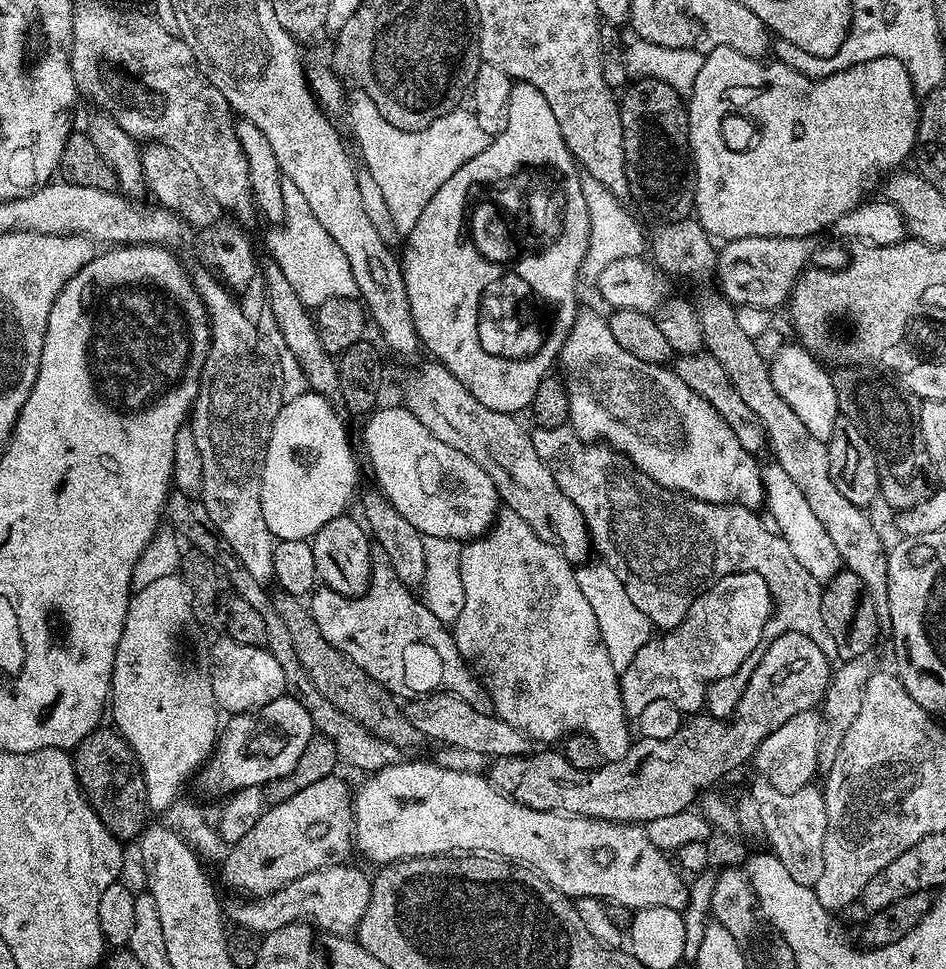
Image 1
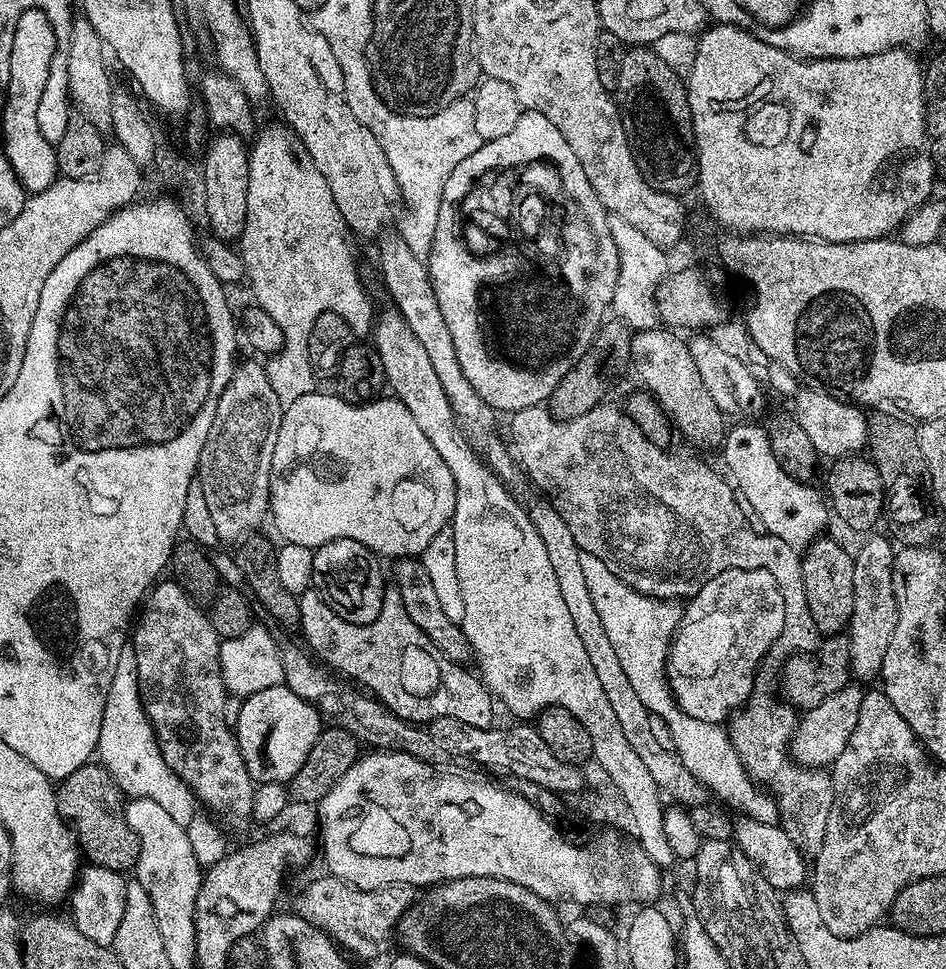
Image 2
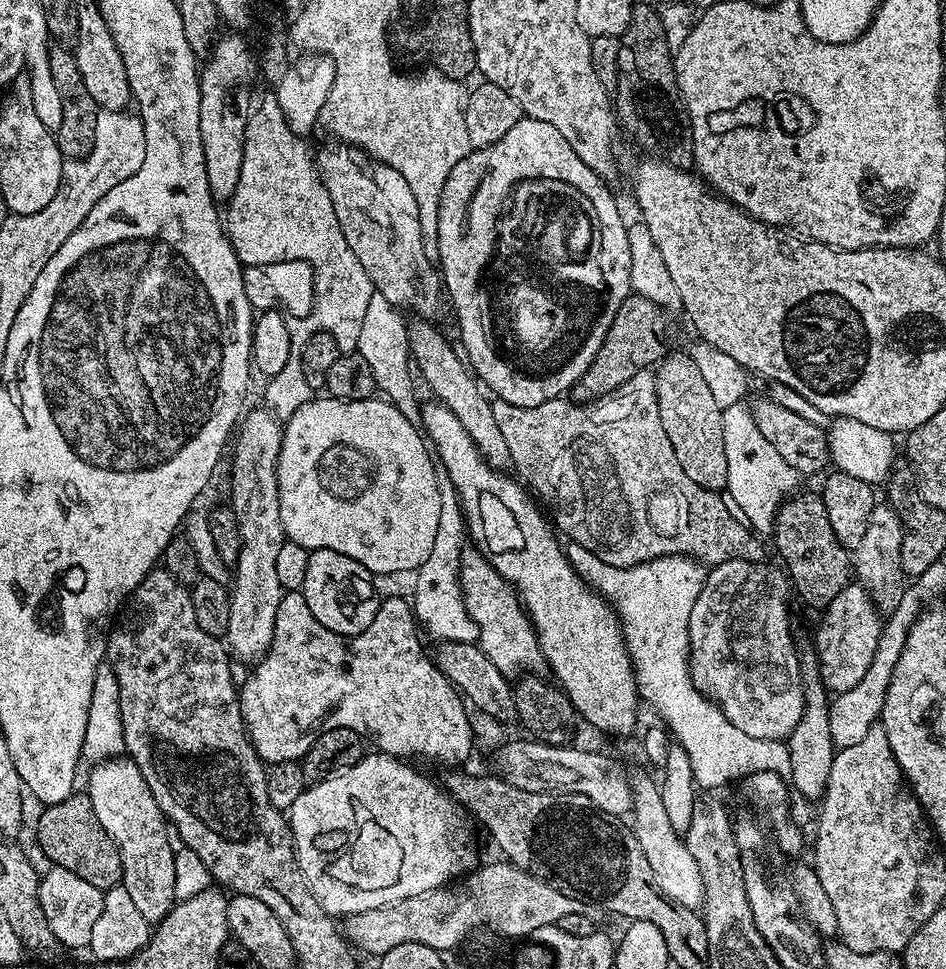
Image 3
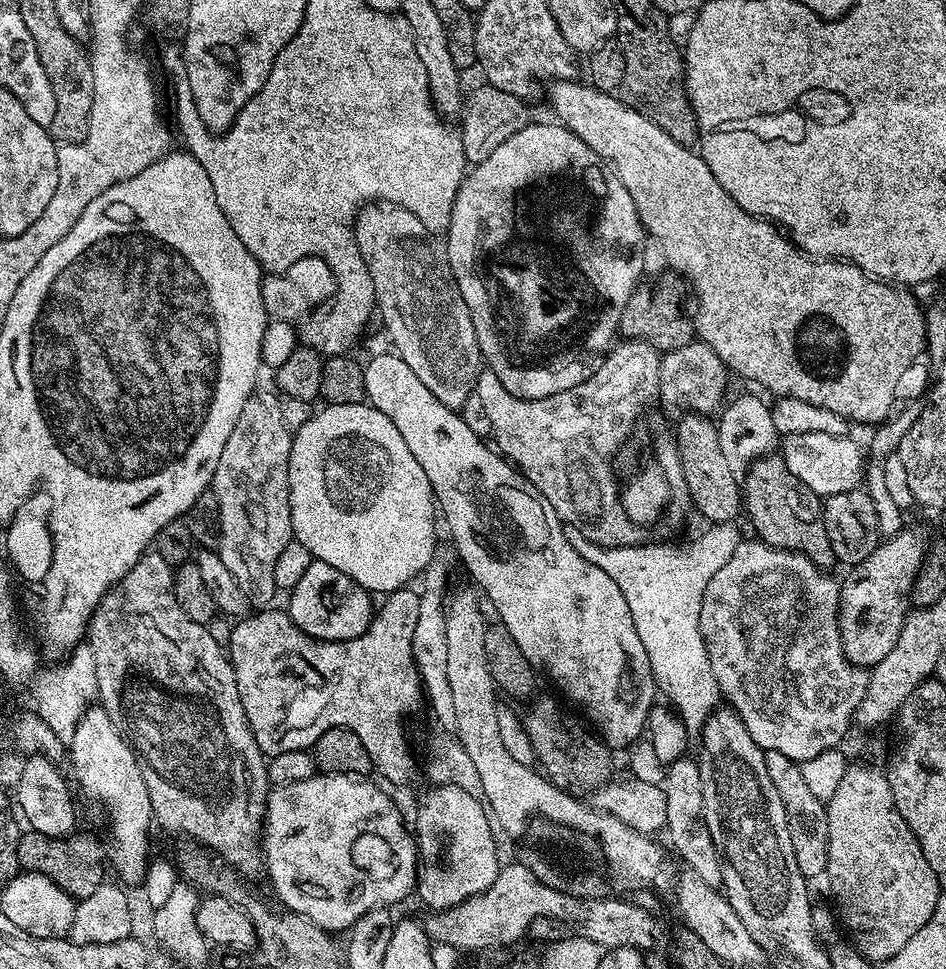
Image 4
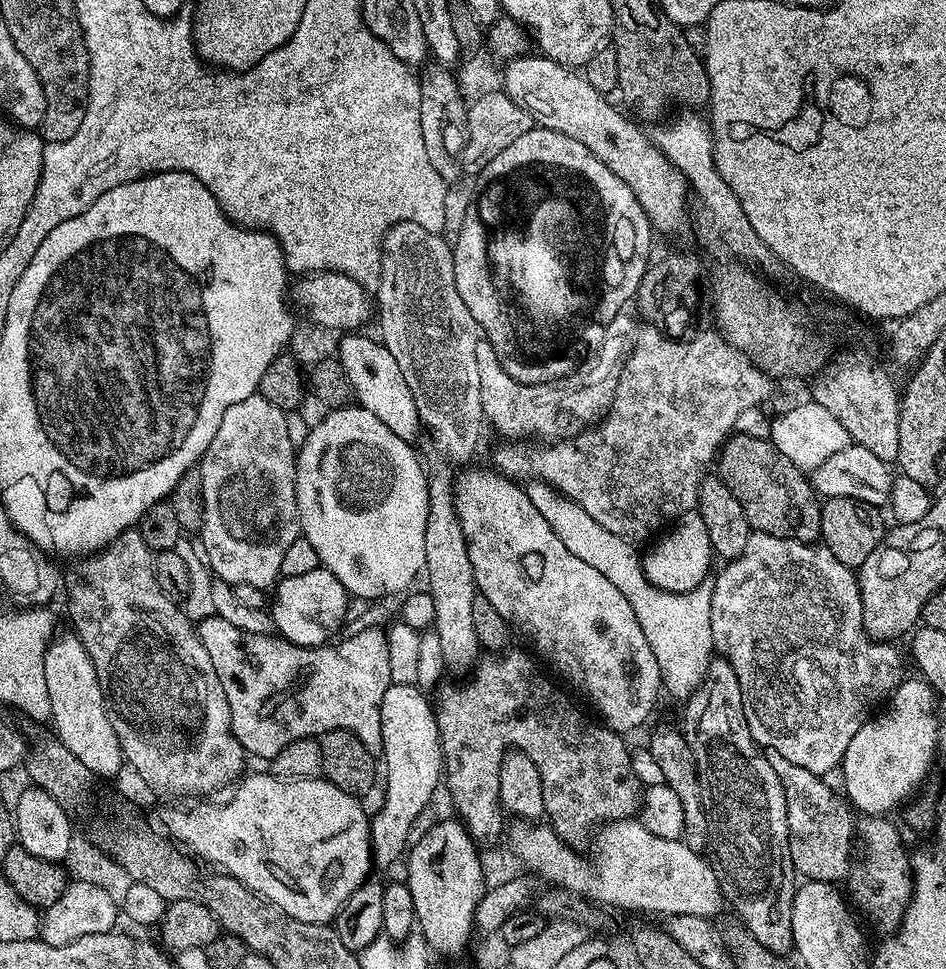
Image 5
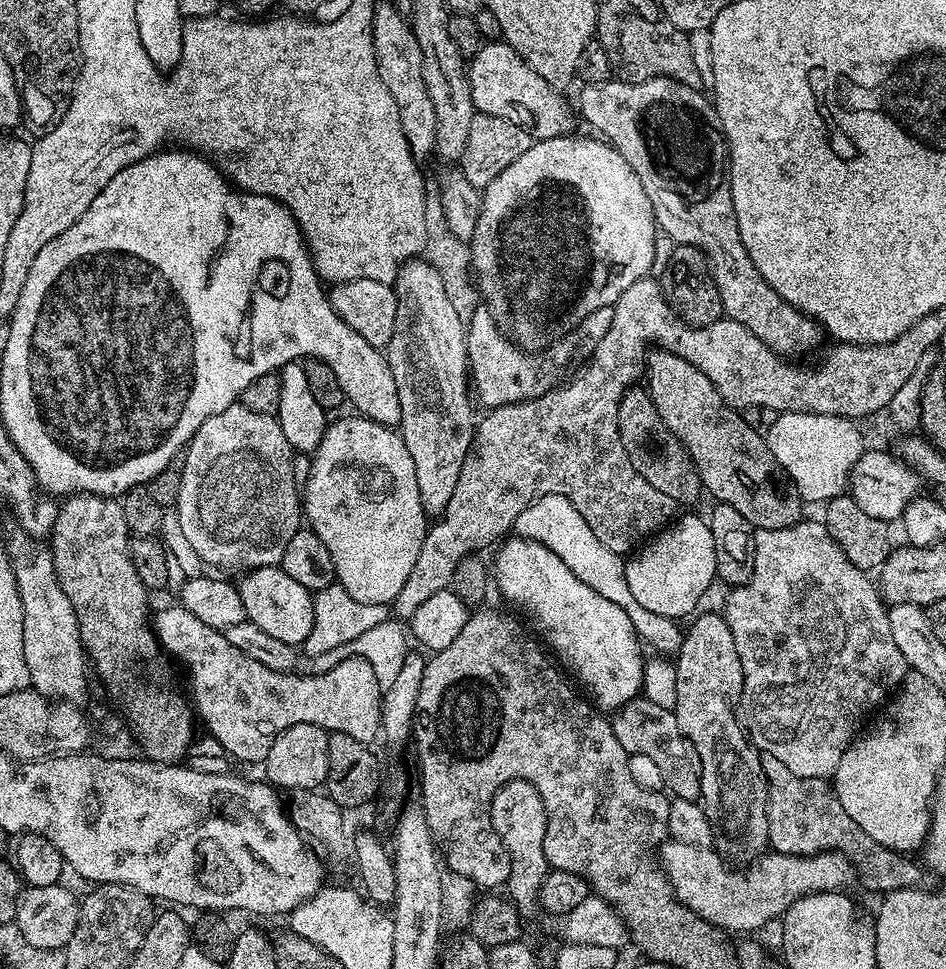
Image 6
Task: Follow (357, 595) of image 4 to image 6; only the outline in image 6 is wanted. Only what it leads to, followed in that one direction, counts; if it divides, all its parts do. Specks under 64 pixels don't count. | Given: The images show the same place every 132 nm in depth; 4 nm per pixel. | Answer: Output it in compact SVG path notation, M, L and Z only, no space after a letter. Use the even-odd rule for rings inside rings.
M279 566L271 568L253 568L245 571L238 580L242 606L245 617L258 626L258 630L266 630L270 638L278 638L278 642L286 642L293 646L303 645L314 626L313 593L306 586L301 586L290 578Z

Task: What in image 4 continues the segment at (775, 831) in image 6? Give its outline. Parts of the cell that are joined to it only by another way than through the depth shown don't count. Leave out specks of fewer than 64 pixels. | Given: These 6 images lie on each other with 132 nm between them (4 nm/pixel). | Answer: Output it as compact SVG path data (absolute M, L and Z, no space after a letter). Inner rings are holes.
M765 752L764 761L770 782L774 782L774 790L778 790L782 806L786 806L794 858L798 858L802 874L805 878L823 877L828 870L828 810L825 801L814 798L810 786L806 786L806 778L802 778L802 770L797 761L777 752Z

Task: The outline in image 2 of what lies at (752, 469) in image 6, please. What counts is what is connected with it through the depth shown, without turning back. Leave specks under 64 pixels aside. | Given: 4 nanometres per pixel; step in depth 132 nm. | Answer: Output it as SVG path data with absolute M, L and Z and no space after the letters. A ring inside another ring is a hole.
M817 538L803 549L800 556L802 586L806 586L806 603L814 618L814 626L828 638L843 633L849 627L854 614L854 560L853 553L836 540Z

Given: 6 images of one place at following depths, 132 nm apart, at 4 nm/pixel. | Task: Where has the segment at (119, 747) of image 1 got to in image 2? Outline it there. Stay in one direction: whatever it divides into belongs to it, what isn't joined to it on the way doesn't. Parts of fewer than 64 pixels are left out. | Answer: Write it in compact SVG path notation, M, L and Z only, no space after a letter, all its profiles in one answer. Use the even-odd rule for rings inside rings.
M100 762L83 764L56 788L58 814L76 833L82 852L93 865L125 874L131 873L140 857L138 834L130 830L124 817L126 796L114 777Z

